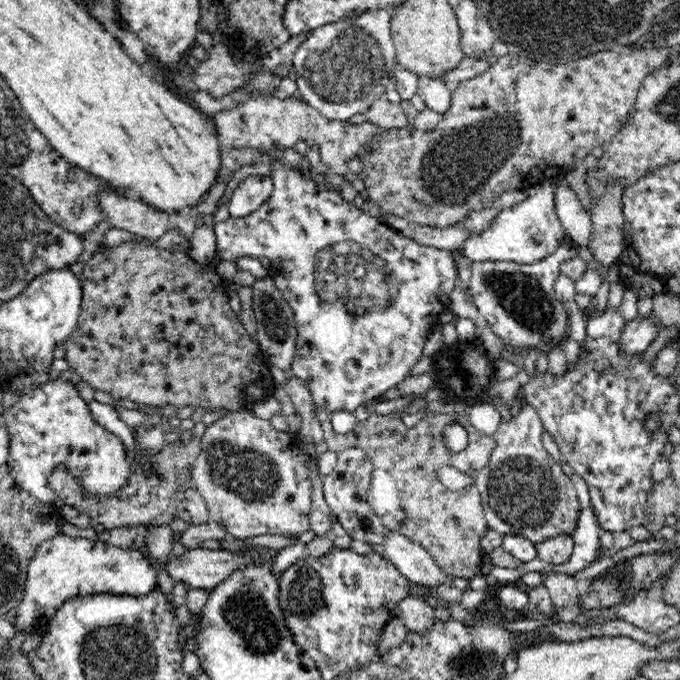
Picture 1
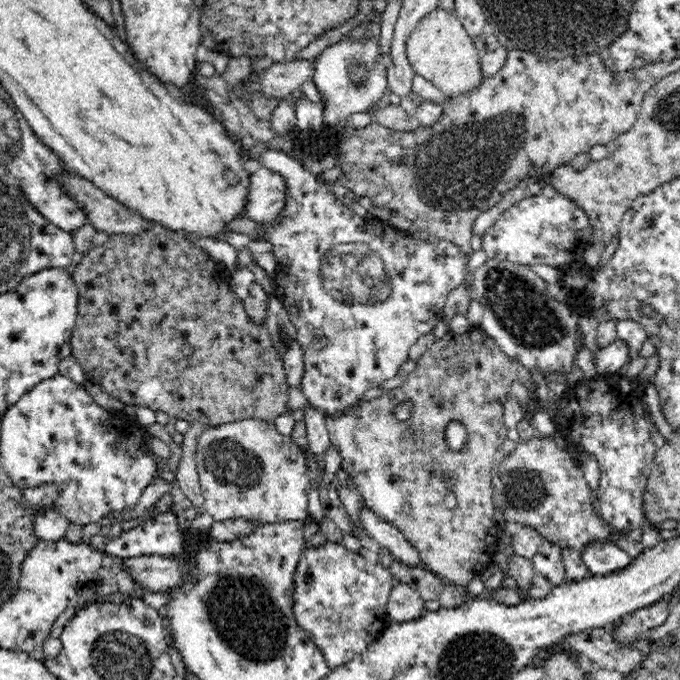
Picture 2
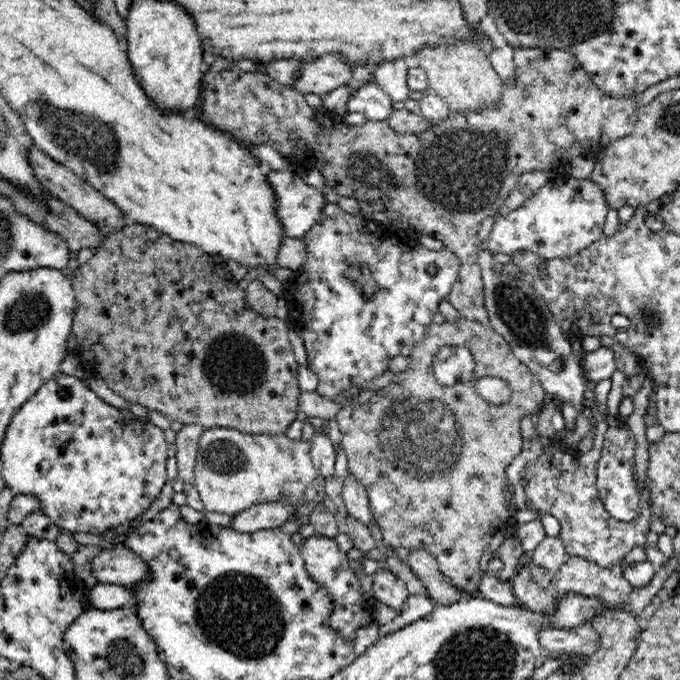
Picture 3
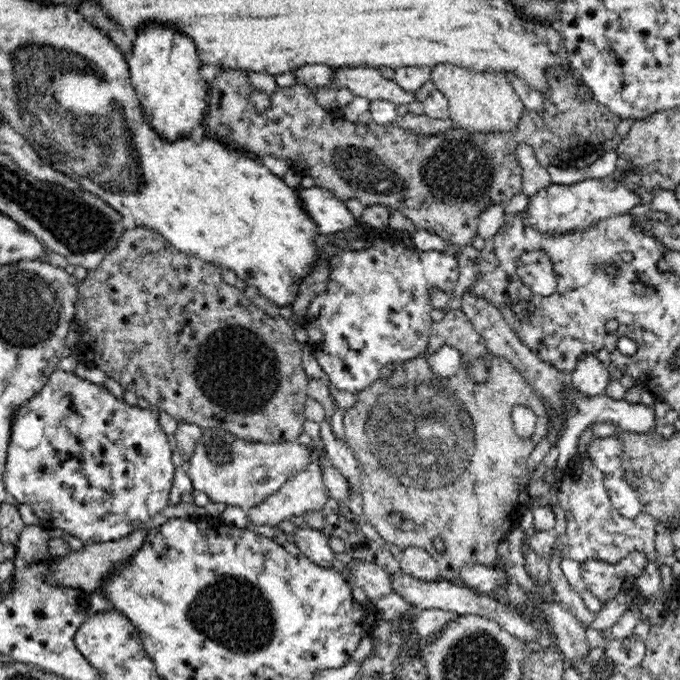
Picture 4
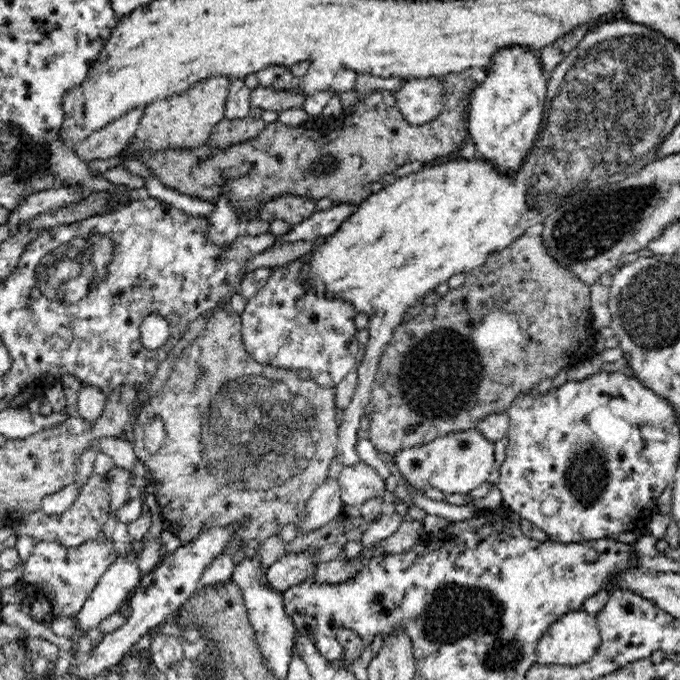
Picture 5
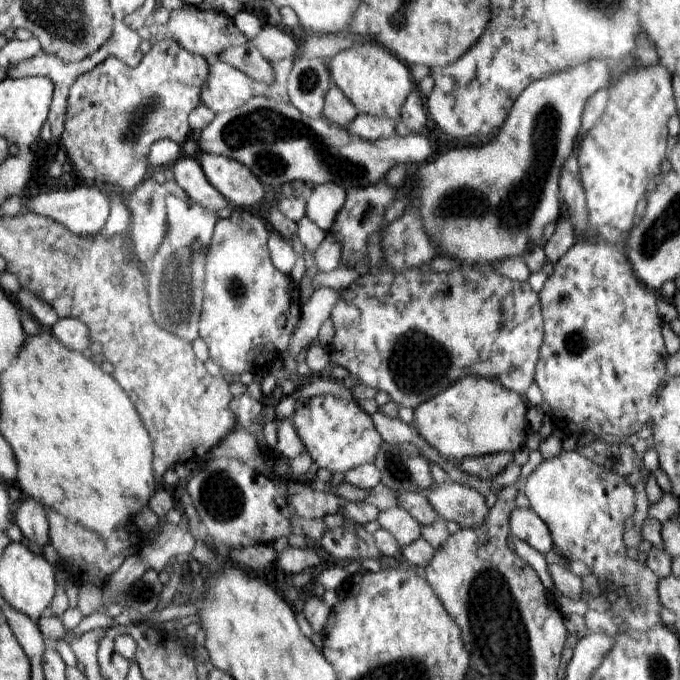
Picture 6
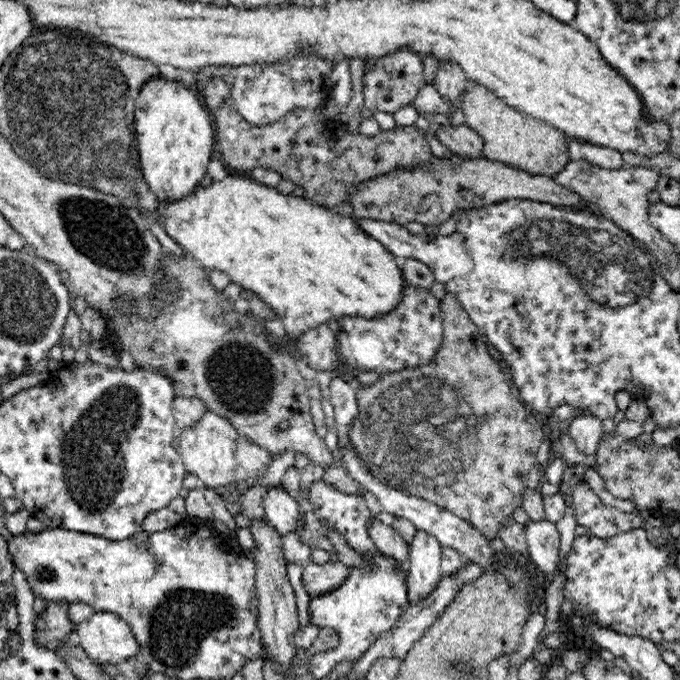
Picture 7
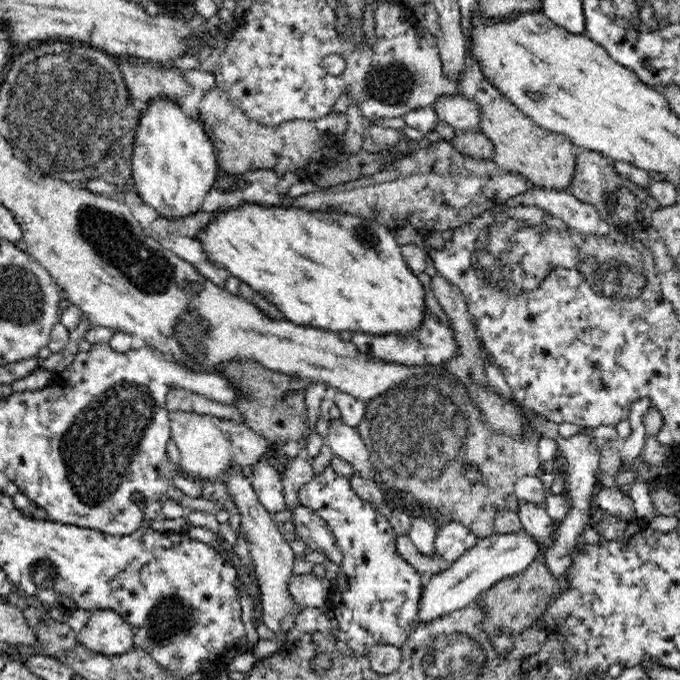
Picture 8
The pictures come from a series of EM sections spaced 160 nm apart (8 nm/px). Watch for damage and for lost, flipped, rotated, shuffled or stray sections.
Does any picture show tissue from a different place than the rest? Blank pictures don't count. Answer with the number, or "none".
6

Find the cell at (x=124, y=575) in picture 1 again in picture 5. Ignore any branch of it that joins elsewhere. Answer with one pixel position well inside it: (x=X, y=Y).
(x=630, y=627)

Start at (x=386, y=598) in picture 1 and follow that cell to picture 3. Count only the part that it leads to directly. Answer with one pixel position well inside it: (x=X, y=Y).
(x=324, y=559)

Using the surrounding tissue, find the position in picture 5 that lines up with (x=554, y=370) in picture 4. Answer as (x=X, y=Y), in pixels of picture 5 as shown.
(x=125, y=370)

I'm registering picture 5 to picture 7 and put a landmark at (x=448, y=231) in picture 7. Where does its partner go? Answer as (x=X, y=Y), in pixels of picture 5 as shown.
(x=231, y=231)

